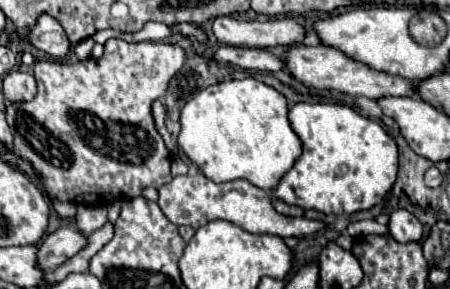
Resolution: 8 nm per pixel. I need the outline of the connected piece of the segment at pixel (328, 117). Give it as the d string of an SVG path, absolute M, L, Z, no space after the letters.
M294 104L288 122L302 142L302 154L280 178L274 198L292 206L324 214L354 214L382 202L398 172L398 148L386 130L350 106L342 104Z

